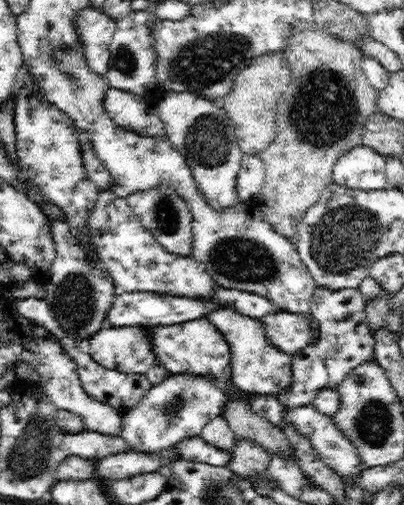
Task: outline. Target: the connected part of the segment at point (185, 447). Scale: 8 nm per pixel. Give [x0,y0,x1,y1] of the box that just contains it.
[174,436,231,467]

